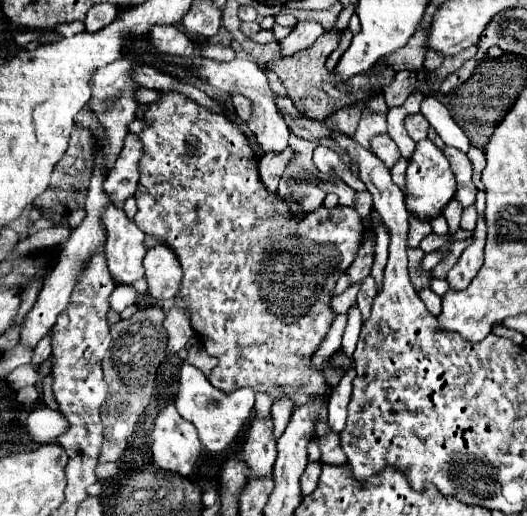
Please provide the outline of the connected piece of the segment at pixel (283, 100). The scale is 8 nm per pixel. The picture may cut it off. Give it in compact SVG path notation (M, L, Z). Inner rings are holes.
M275 95L275 105L277 105L277 109L281 113L285 113L285 115L289 115L293 119L307 119L301 111L295 111L295 103L291 103L291 97L289 95L285 95L285 97Z

